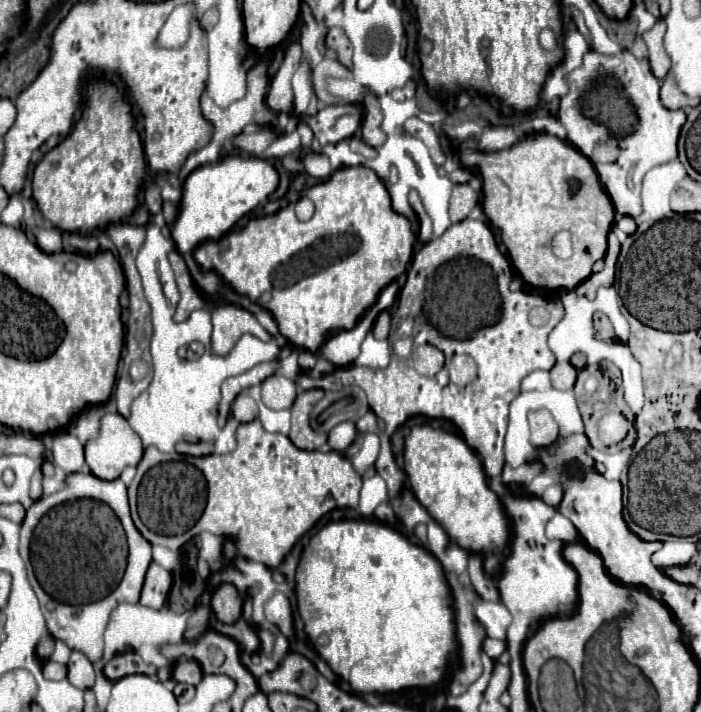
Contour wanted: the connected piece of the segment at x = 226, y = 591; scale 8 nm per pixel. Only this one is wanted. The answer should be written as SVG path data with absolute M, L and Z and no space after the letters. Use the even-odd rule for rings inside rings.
M221 584L215 588L211 596L211 610L221 622L233 624L241 616L241 608L243 594L233 584Z

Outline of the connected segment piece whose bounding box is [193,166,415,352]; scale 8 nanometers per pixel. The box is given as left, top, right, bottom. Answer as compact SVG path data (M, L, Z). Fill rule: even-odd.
M367 166L339 168L339 170L335 170L325 182L319 182L319 184L315 184L315 186L311 186L311 188L307 188L307 190L301 190L301 194L309 196L309 198L313 200L313 204L315 204L315 214L313 214L311 222L299 222L297 216L295 216L295 212L293 212L293 204L289 202L285 208L277 210L277 212L271 214L271 216L253 216L253 218L247 222L245 228L241 228L239 232L229 232L227 236L223 236L221 242L203 242L201 246L195 248L193 256L195 256L195 260L199 262L199 266L209 268L209 270L215 270L227 284L233 286L235 292L245 294L245 296L249 296L253 302L257 302L259 306L271 310L271 314L273 314L273 318L275 318L275 322L277 322L281 334L287 336L291 344L295 344L295 346L301 348L301 350L311 350L311 352L315 352L315 350L323 344L323 340L325 340L327 334L331 334L331 332L335 332L335 330L349 330L349 328L353 328L353 326L357 324L357 320L363 316L363 312L377 300L379 292L381 292L387 284L391 284L399 274L405 272L407 262L409 262L411 256L413 256L415 234L413 234L413 230L411 230L409 220L407 220L403 214L397 214L397 212L393 210L393 206L391 206L391 196L389 196L389 192L387 192L385 184L381 182L381 178L379 178L371 168L367 168ZM347 240L349 240L349 246L353 244L353 246L351 246L353 250L347 248ZM325 270L327 270L327 278L317 278L317 274L319 274L319 272L325 272Z

